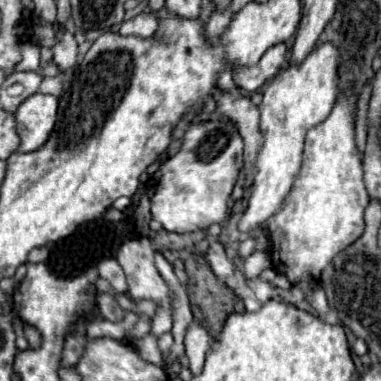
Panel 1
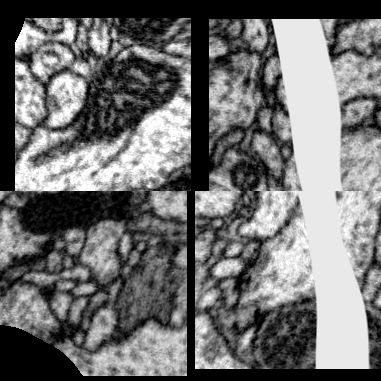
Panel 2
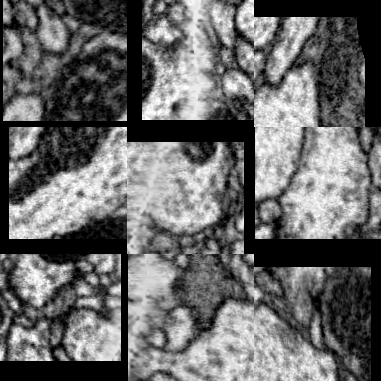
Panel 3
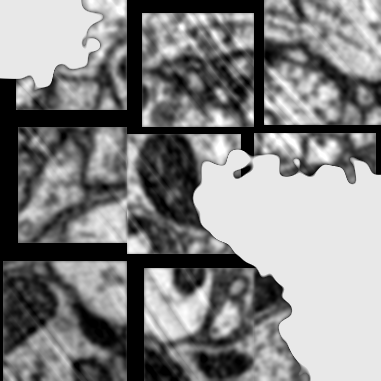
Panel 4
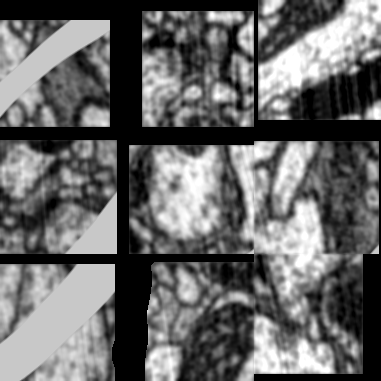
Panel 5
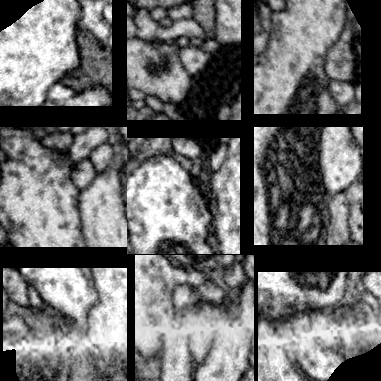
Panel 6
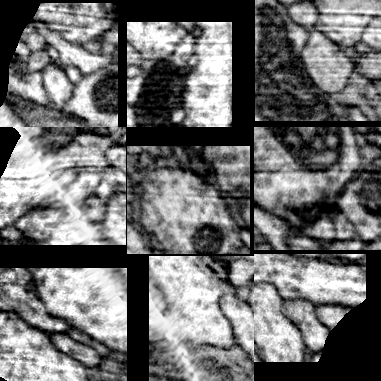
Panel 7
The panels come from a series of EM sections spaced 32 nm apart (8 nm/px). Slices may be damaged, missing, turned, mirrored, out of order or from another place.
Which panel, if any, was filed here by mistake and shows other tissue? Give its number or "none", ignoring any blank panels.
4

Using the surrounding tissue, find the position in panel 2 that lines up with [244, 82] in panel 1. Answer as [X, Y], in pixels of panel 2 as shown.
[280, 130]

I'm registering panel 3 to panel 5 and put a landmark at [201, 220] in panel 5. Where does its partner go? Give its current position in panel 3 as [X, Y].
[201, 215]

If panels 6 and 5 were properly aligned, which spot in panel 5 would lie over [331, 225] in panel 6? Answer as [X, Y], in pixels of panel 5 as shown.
[191, 322]

